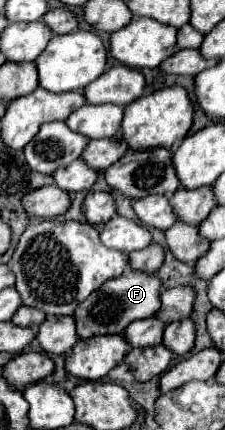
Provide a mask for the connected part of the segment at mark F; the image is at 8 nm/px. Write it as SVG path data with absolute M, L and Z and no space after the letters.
M126 272L122 278L112 278L106 286L100 286L94 294L90 294L84 302L78 304L74 312L76 332L80 338L104 336L104 334L122 334L130 322L152 318L160 310L160 280L156 274L144 272Z

